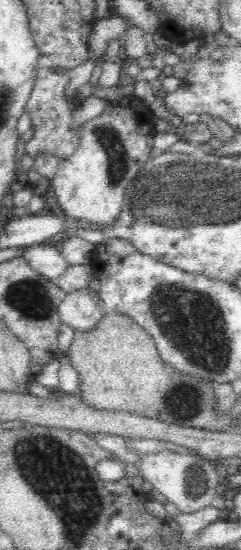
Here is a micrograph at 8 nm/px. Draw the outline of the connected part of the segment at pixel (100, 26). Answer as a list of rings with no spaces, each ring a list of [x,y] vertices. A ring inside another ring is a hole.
[[[104,17],[97,19],[88,39],[88,47],[93,59],[104,59],[111,42],[121,39],[129,29],[130,22],[123,17]]]

